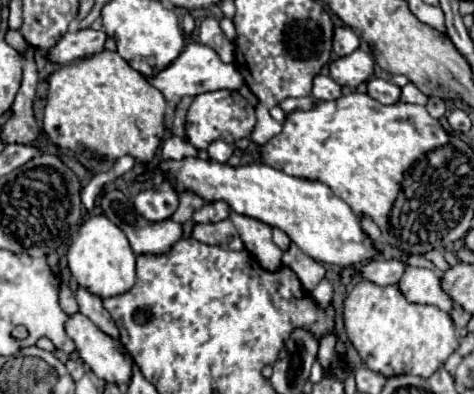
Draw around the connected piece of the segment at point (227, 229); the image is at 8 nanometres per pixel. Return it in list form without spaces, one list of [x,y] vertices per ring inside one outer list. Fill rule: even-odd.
[[[224,219],[224,221],[218,221],[218,223],[210,223],[210,225],[196,225],[194,227],[194,233],[192,233],[194,239],[206,243],[206,245],[222,245],[226,249],[236,249],[236,251],[242,251],[246,249],[242,239],[238,237],[238,231],[234,227],[234,223],[230,219]]]

